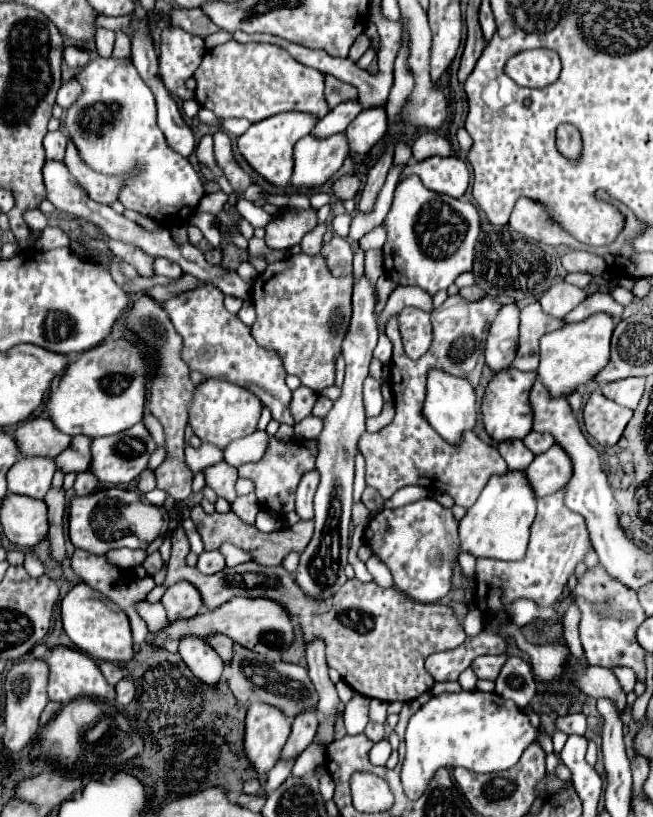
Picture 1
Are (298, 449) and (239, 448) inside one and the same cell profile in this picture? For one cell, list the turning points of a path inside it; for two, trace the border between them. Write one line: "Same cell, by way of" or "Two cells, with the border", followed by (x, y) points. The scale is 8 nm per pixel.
Two cells, with the border (237, 468), (241, 467), (244, 463), (259, 461), (265, 455), (267, 440), (269, 439), (269, 437)

